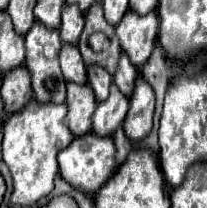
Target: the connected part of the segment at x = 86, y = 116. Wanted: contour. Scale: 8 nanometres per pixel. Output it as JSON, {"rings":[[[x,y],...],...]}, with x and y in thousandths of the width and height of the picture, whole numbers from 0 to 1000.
{"rings":[[[329,399],[329,553],[319,591],[329,620],[367,649],[396,659],[444,630],[444,553],[464,524],[464,466],[435,409],[377,409],[377,399]]]}

